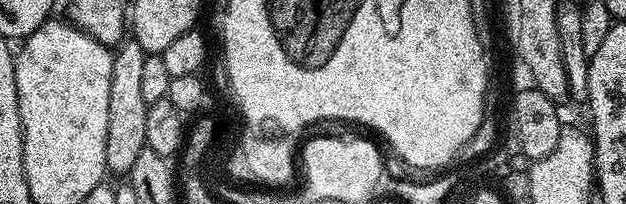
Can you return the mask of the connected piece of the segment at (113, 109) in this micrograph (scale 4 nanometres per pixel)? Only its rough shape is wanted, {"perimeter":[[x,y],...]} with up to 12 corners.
{"perimeter":[[114,51],[106,170],[129,176],[146,145],[148,52]]}

